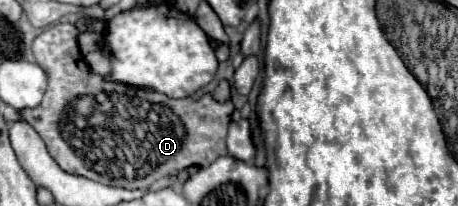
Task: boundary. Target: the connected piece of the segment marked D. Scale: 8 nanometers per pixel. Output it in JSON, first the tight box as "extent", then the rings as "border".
{"extent":[19,23,233,189],"border":[[[57,23],[43,29],[33,41],[33,55],[43,67],[49,79],[43,103],[31,111],[19,111],[19,115],[41,135],[49,155],[55,163],[73,175],[87,177],[91,181],[123,187],[123,189],[147,189],[153,181],[173,175],[185,167],[209,167],[217,157],[227,155],[227,127],[231,123],[233,103],[219,103],[213,95],[205,93],[201,99],[171,99],[153,89],[139,89],[133,85],[109,81],[97,75],[83,59],[77,47],[77,27],[71,23]]]}

